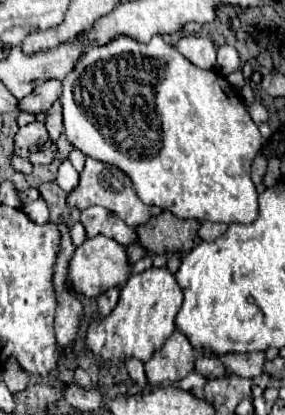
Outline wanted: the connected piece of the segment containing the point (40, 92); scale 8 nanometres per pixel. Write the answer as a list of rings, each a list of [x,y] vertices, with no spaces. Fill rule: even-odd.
[[[50,79],[50,81],[46,81],[46,83],[42,83],[42,85],[38,85],[28,97],[24,97],[20,103],[18,103],[18,107],[22,109],[22,111],[28,111],[28,113],[46,113],[50,107],[52,107],[52,103],[56,101],[56,99],[60,99],[60,95],[62,95],[62,83],[58,81],[58,79]]]

